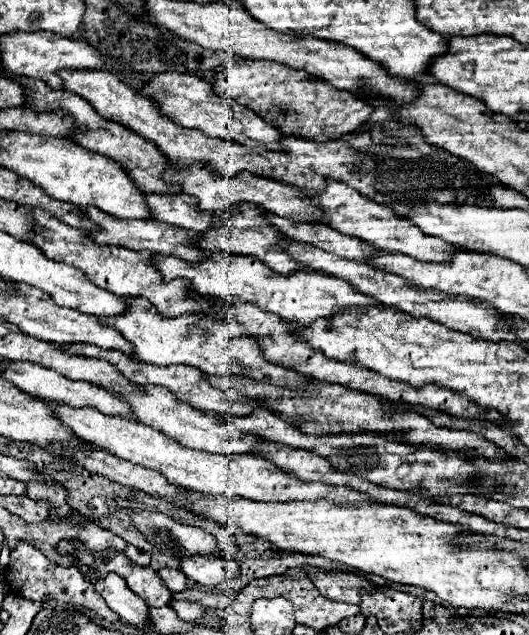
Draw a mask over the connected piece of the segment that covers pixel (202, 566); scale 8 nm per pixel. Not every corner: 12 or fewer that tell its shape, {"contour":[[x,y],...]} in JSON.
{"contour":[[187,555],[181,571],[217,587],[239,565],[219,555]]}

